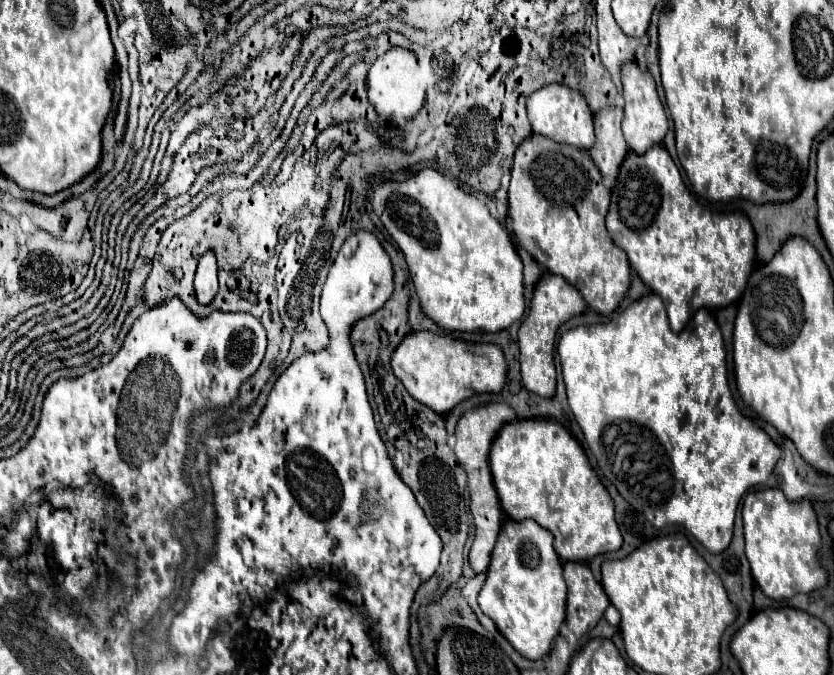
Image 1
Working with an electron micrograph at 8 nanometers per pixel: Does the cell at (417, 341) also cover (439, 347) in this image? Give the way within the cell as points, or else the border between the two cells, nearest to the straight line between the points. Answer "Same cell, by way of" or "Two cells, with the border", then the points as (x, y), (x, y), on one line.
Same cell, by way of (435, 350)

